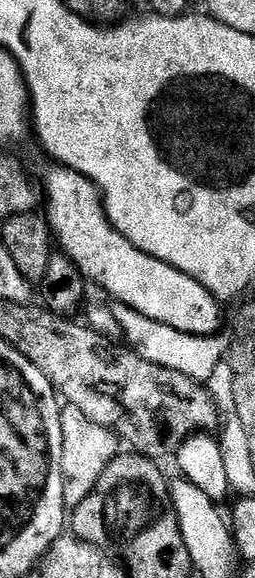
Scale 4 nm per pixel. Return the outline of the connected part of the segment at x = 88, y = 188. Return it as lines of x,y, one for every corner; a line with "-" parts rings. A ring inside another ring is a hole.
54,166
44,186
44,215
50,225
53,239
60,252
78,268
84,280
107,292
111,301
126,303
132,310
139,311
145,317
164,323
173,330
182,331
186,335
206,336
219,331
218,323
222,320
219,301
200,282
196,282
188,274
168,266
168,262
160,262
148,254
144,254
124,234
120,234
106,217
106,207
102,205
102,193
87,176
71,168

